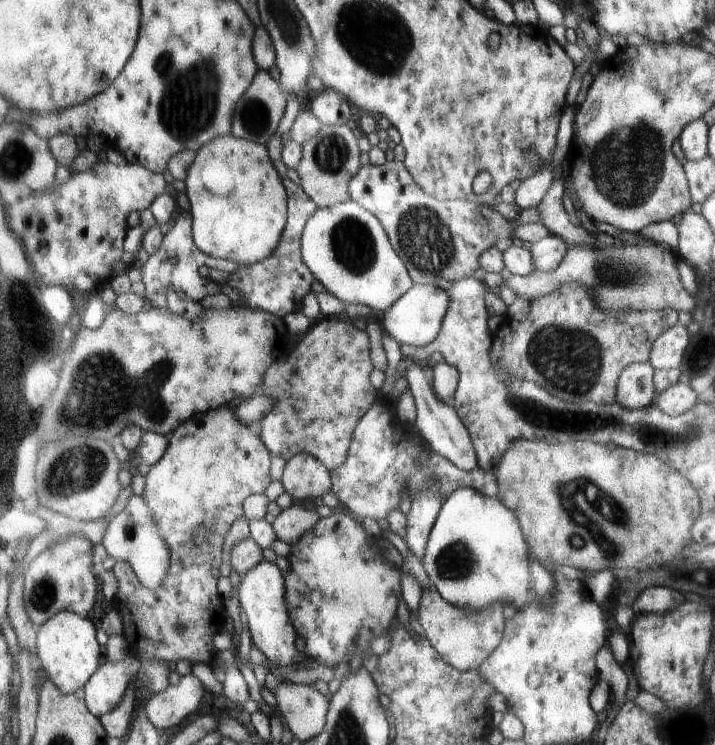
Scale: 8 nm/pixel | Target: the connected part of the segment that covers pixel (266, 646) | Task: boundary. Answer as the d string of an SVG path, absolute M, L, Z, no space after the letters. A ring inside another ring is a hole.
M266 559L251 568L241 579L238 588L240 606L246 612L251 643L266 656L274 668L290 667L300 662L300 652L294 646L294 628L290 620L290 610L286 606L286 587L284 578L276 564Z

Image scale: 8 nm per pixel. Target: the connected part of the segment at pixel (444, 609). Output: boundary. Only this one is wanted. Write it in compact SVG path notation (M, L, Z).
M432 585L422 590L417 619L426 632L426 638L451 667L459 671L478 669L502 642L506 618L502 604L496 603L480 611L468 611L450 605L440 598L438 589Z

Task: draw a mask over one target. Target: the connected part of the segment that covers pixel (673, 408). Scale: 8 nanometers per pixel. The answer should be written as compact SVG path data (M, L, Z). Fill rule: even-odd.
M680 381L656 396L656 406L667 415L678 416L697 404L697 394L688 381Z

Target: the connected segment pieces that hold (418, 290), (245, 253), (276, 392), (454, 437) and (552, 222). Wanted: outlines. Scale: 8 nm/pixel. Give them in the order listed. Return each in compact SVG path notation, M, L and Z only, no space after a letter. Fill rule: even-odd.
M413 285L409 293L398 298L390 310L384 312L379 322L383 334L394 338L399 345L425 347L438 336L448 307L449 294L446 290L435 285Z
M232 135L219 137L216 144L207 145L198 153L187 179L191 214L194 216L194 240L198 248L210 256L232 260L242 265L265 261L280 242L287 224L287 193L284 184L268 158L264 145L252 144ZM206 168L230 168L234 172L234 190L226 186L228 194L214 192L204 180Z
M322 320L304 336L297 339L290 353L279 362L274 362L265 376L263 394L274 400L273 410L262 418L260 433L262 442L282 460L290 460L298 453L306 452L334 470L348 458L352 434L360 416L364 416L376 400L376 389L370 382L374 370L370 362L370 344L366 332L358 330L352 322Z
M412 363L406 368L404 378L408 380L408 389L413 394L417 415L413 426L432 450L447 458L454 466L465 471L471 471L479 468L477 461L477 451L474 448L473 441L470 438L469 431L466 430L465 423L461 421L457 411L450 403L442 402L433 393L430 382L426 378L426 372L422 369L424 363Z
M560 177L553 180L548 192L541 200L539 211L542 225L551 233L561 236L565 242L571 245L588 245L591 247L598 246L594 243L594 237L588 236L588 231L584 227L575 226L568 219L564 205L561 204L562 196L567 190L566 181Z

